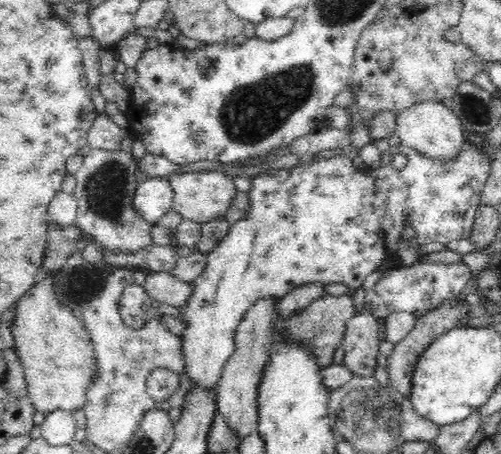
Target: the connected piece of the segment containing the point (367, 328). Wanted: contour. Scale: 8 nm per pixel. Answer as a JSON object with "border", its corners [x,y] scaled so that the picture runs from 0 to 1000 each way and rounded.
{"border":[[[731,672],[729,678],[731,683],[721,692],[713,689],[711,696],[701,700],[699,709],[693,714],[693,727],[683,749],[683,760],[689,769],[689,789],[683,804],[689,806],[707,830],[747,828],[749,815],[754,808],[752,778],[758,762],[758,718],[754,716],[754,705],[735,687]]]}

